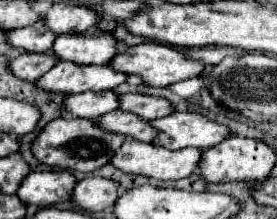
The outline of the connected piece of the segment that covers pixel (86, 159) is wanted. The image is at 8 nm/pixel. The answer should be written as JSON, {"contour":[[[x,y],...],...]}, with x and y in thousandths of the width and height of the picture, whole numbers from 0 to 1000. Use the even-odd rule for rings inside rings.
{"contour":[[[217,530],[195,557],[173,557],[130,639],[116,648],[116,703],[137,740],[173,749],[209,776],[282,776],[282,785],[339,785],[361,758],[390,749],[404,703],[433,676],[448,621],[440,612],[397,612],[361,594],[332,548],[310,539],[260,539],[260,530]]]}

